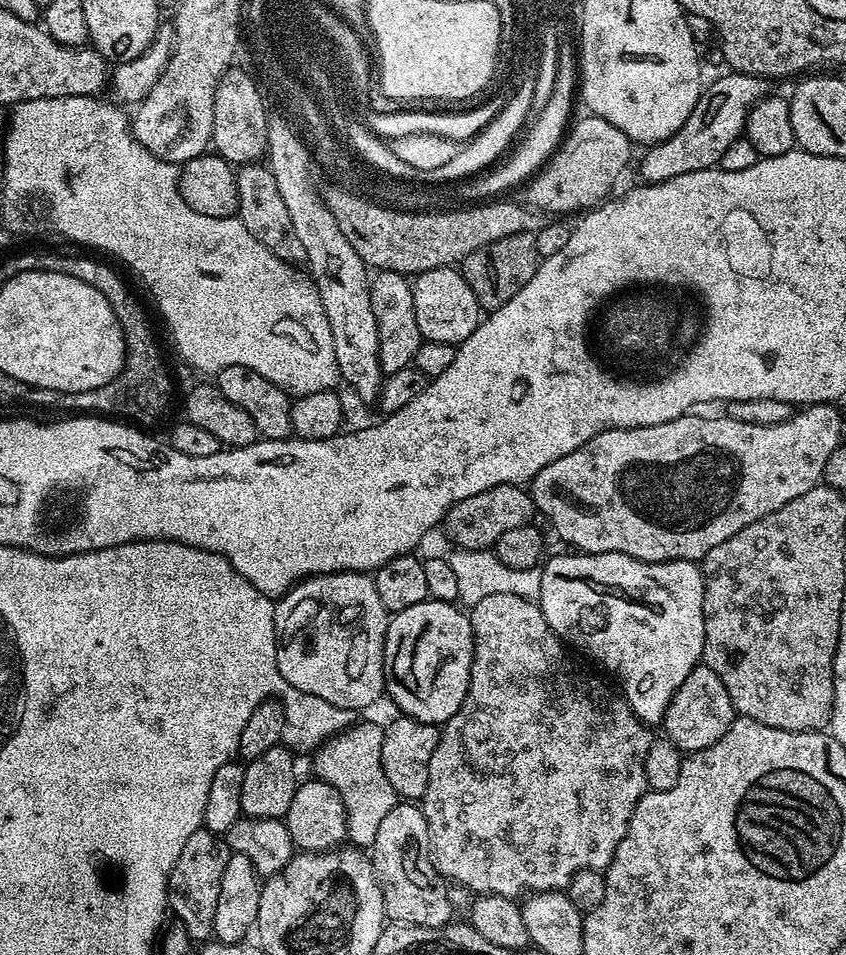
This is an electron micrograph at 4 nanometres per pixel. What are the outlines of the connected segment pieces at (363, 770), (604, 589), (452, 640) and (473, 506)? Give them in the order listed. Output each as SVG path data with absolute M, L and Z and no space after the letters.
M355 723L333 736L315 750L313 775L338 792L346 812L347 837L359 848L370 848L378 832L379 823L398 802L396 791L381 768L383 727L376 724Z
M621 552L549 555L540 574L538 603L550 630L573 649L581 648L620 679L622 695L645 726L660 726L670 698L704 655L704 574L699 563L667 560L651 564Z
M427 598L395 613L388 621L384 639L386 692L403 715L418 722L442 726L466 698L474 638L469 613L459 610L464 611L455 603Z
M499 484L482 494L474 494L458 502L445 514L442 529L453 540L456 548L466 550L488 550L507 534L509 530L529 527L532 519L537 519L536 503L532 500L531 491L518 484Z

